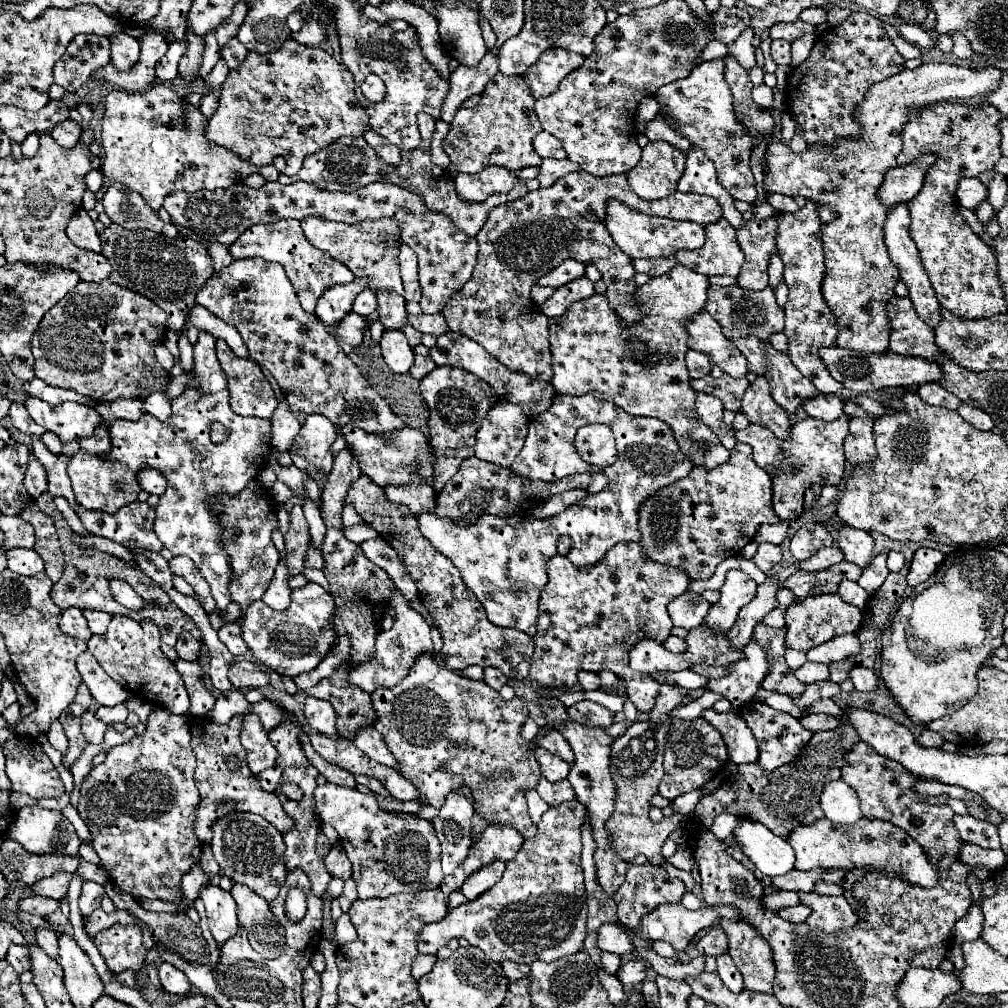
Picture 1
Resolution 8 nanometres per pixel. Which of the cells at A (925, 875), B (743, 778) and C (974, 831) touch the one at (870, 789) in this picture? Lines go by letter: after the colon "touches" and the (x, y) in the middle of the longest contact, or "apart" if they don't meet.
A: touches (908, 835)
B: touches (844, 758)
C: touches (957, 829)

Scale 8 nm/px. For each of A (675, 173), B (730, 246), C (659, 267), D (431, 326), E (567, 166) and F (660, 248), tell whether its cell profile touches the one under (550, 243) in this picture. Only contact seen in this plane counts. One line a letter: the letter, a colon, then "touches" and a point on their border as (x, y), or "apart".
A: touches (643, 197)
B: touches (713, 222)
C: touches (633, 265)
D: touches (445, 320)
E: touches (560, 178)
F: touches (642, 213)

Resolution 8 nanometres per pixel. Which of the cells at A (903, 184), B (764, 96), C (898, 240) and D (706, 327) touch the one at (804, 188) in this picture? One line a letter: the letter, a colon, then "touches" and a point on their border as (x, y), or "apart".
A: touches (880, 186)
B: apart
C: touches (887, 249)
D: apart

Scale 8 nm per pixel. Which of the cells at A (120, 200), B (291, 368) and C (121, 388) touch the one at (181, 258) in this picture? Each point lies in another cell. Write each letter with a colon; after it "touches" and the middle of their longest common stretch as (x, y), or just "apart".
A: touches (146, 229)
B: touches (202, 287)
C: touches (144, 297)

